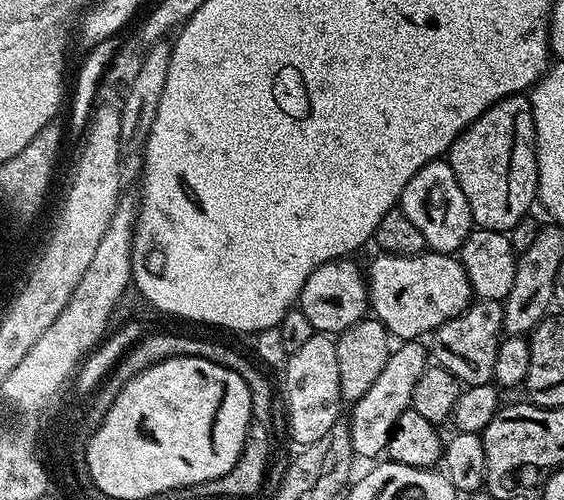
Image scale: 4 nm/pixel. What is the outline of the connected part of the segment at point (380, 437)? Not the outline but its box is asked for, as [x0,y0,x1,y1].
[347,341,427,460]

